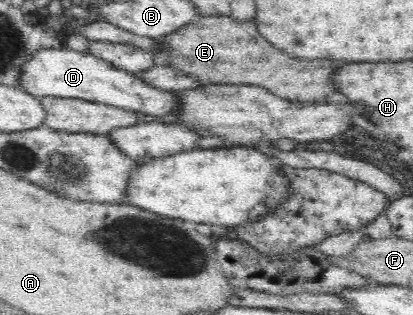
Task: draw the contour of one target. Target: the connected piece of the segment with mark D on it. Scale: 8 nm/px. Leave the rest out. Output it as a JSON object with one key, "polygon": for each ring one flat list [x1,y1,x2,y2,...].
{"polygon":[[66,46,35,51,18,70,18,88,41,99,44,97,70,98,117,106,144,115,162,117,170,111,172,93,144,85,133,73,115,69,112,65,94,58,86,51,76,52]]}

